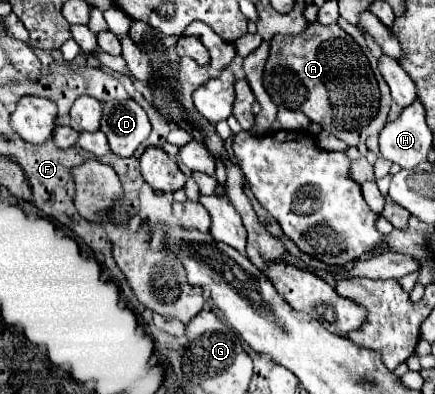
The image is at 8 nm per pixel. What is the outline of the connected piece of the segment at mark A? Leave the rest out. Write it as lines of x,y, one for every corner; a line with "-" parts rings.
311,23
311,27
299,35
277,35
269,43
269,59
265,63
263,85
269,97
285,109
303,111
311,121
319,125
329,125
337,131
355,131
367,125
379,109
379,87
375,75
369,67
367,57
361,47
349,37
337,23
325,27
321,23

